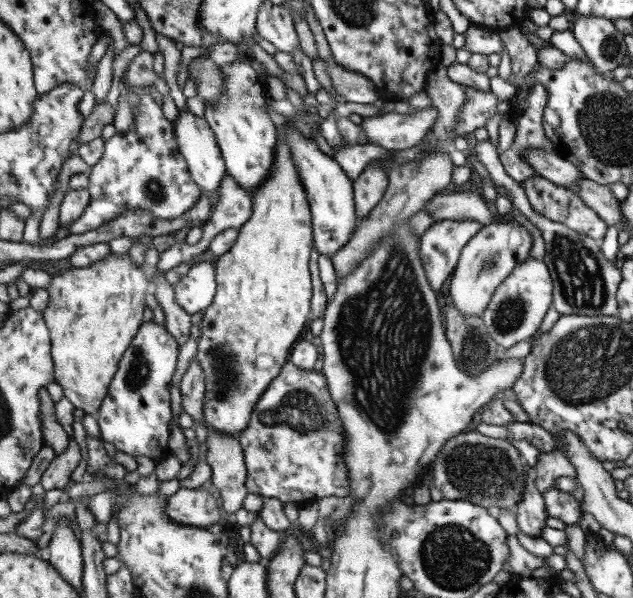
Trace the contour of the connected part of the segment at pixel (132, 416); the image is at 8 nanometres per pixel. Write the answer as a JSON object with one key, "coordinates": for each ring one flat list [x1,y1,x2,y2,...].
{"coordinates":[[154,319,143,323,139,329,138,336,134,338,133,344,127,349,122,358,119,370,110,384,110,390,103,401,102,408,97,415,102,441,111,443,115,448,134,458,149,457,155,461,163,462,169,457,169,440,171,440,171,380,177,368,177,358,181,352,178,339,171,334,170,330,162,323]]}

